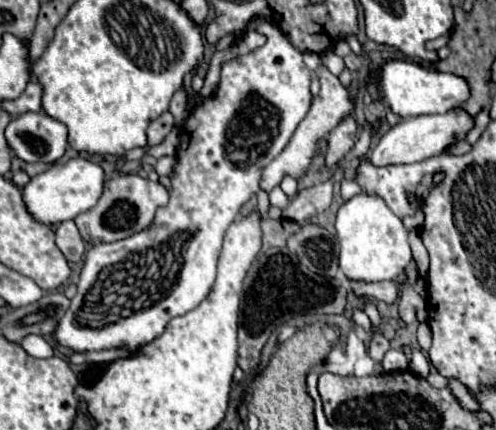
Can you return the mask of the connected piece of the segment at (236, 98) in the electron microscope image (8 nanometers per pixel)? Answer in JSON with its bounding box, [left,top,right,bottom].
[52,42,312,352]

